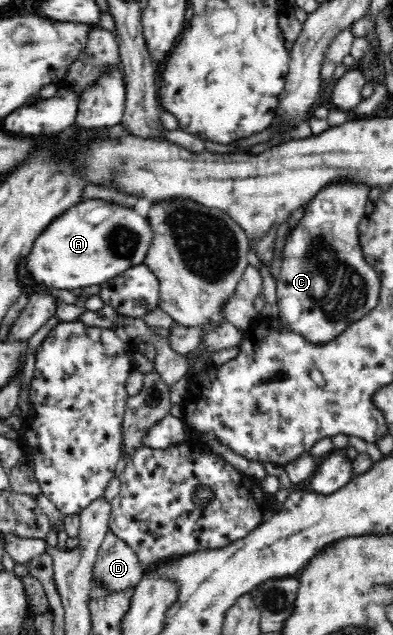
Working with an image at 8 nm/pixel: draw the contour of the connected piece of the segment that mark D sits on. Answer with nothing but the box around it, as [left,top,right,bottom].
[93,530,144,592]

